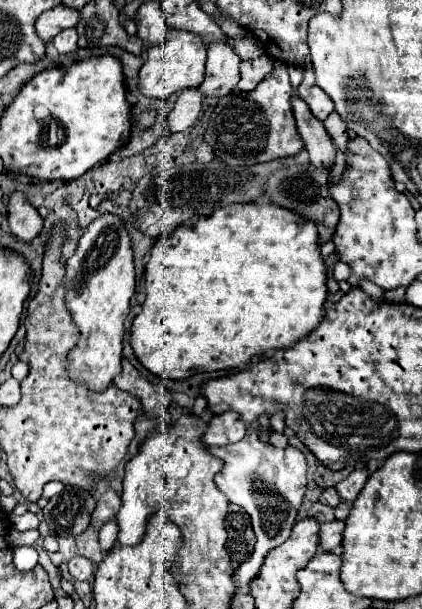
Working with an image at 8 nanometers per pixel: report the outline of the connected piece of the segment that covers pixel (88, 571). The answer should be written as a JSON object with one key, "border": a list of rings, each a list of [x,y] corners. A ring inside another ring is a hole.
{"border":[[[74,557],[68,565],[68,571],[74,577],[74,581],[88,581],[92,577],[92,563],[84,557]]]}

